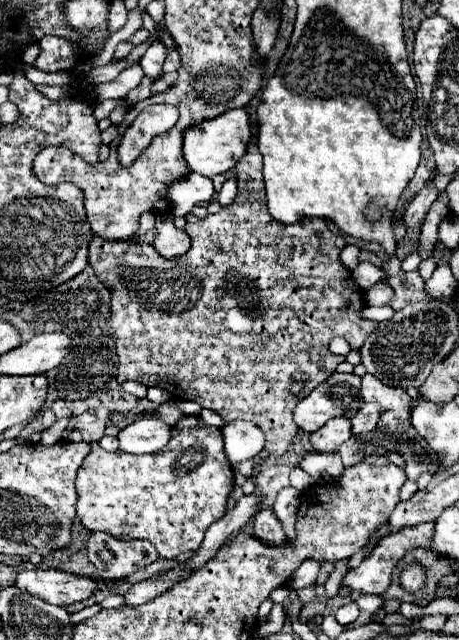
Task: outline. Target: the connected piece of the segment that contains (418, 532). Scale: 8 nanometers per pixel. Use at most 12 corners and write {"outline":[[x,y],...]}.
{"outline":[[433,523],[385,535],[341,587],[381,595],[407,551],[429,549]]}

